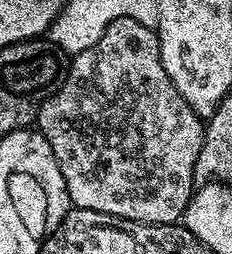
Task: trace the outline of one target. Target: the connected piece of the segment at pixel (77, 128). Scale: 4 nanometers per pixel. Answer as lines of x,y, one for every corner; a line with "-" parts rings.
119,18
99,36
99,40
95,40
95,44
91,44
91,48
72,55
67,80
37,107
35,126
47,140
47,144
51,144
51,152
55,156
55,160
59,164
59,172
63,172
63,180
67,184
70,203
76,209
114,214
116,218
126,218
132,222
146,222
152,226
171,226
184,219
185,210
195,193
193,181
195,160
199,160
199,148
203,148
205,143
205,122
202,115
195,113
191,104
187,104
187,100
183,100
183,96
179,96
175,84
171,84
171,80
163,68
161,42
157,38
157,31
154,27
139,24
139,20

